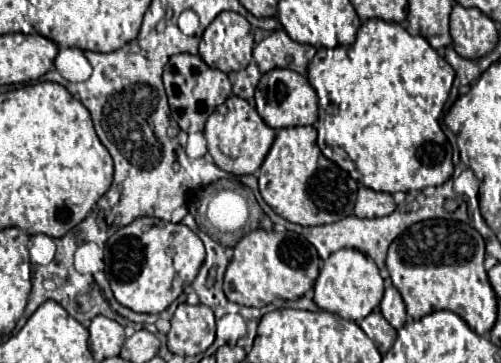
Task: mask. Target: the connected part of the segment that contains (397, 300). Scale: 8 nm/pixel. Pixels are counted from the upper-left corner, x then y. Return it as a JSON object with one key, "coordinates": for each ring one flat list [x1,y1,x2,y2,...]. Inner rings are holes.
{"coordinates":[[394,286,386,288,384,298,382,298,382,302,380,302,380,312,384,314,384,318,386,318,396,330,400,330,400,328,404,326,404,322,406,322,406,306,404,306,404,300,402,300,400,292,398,292]]}

